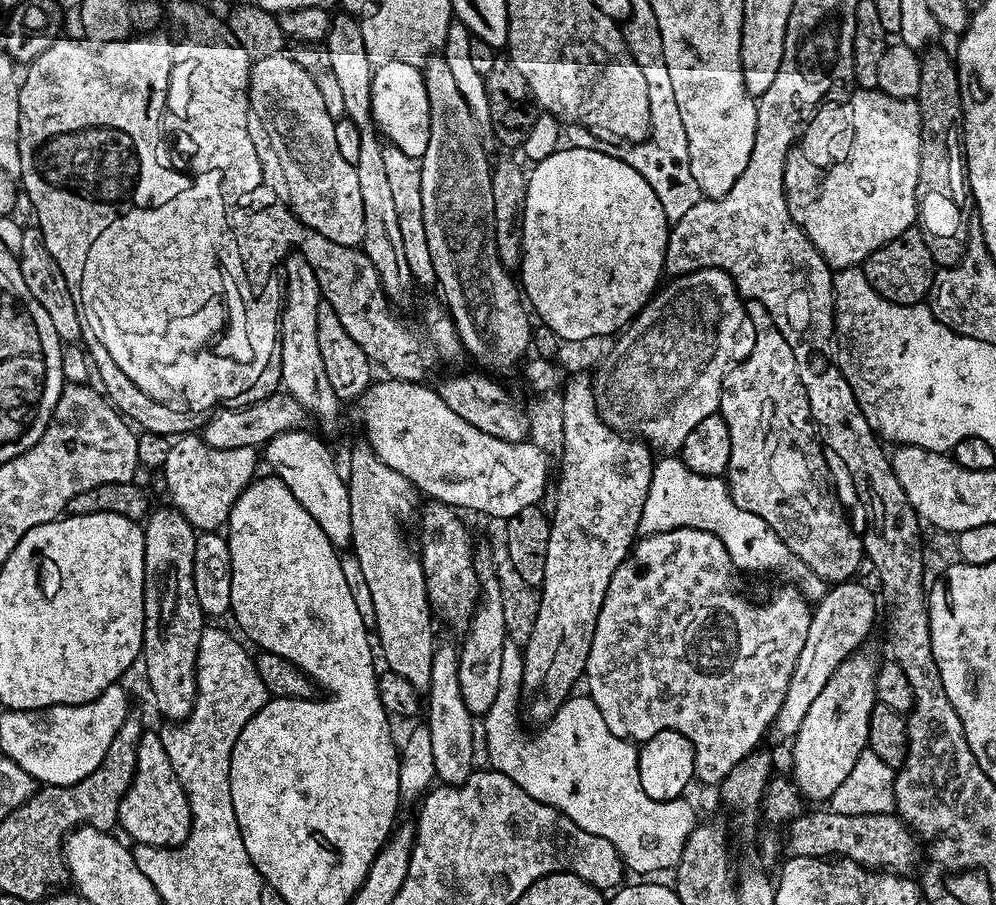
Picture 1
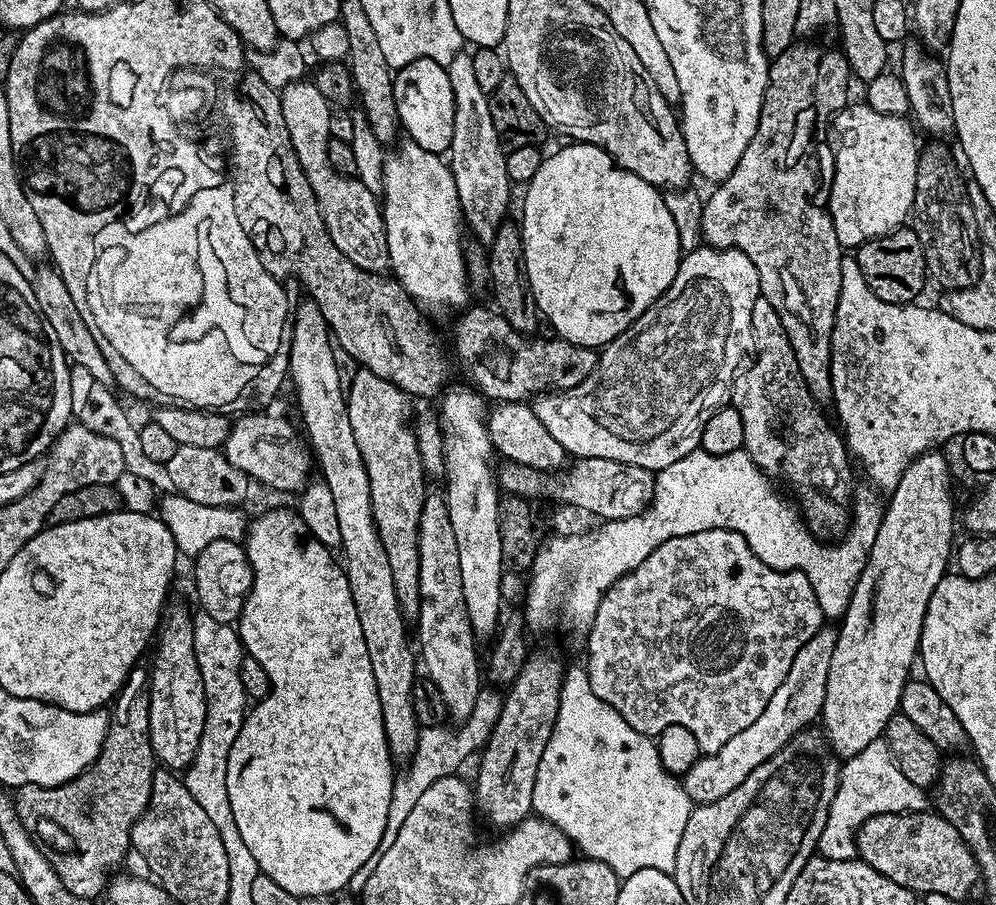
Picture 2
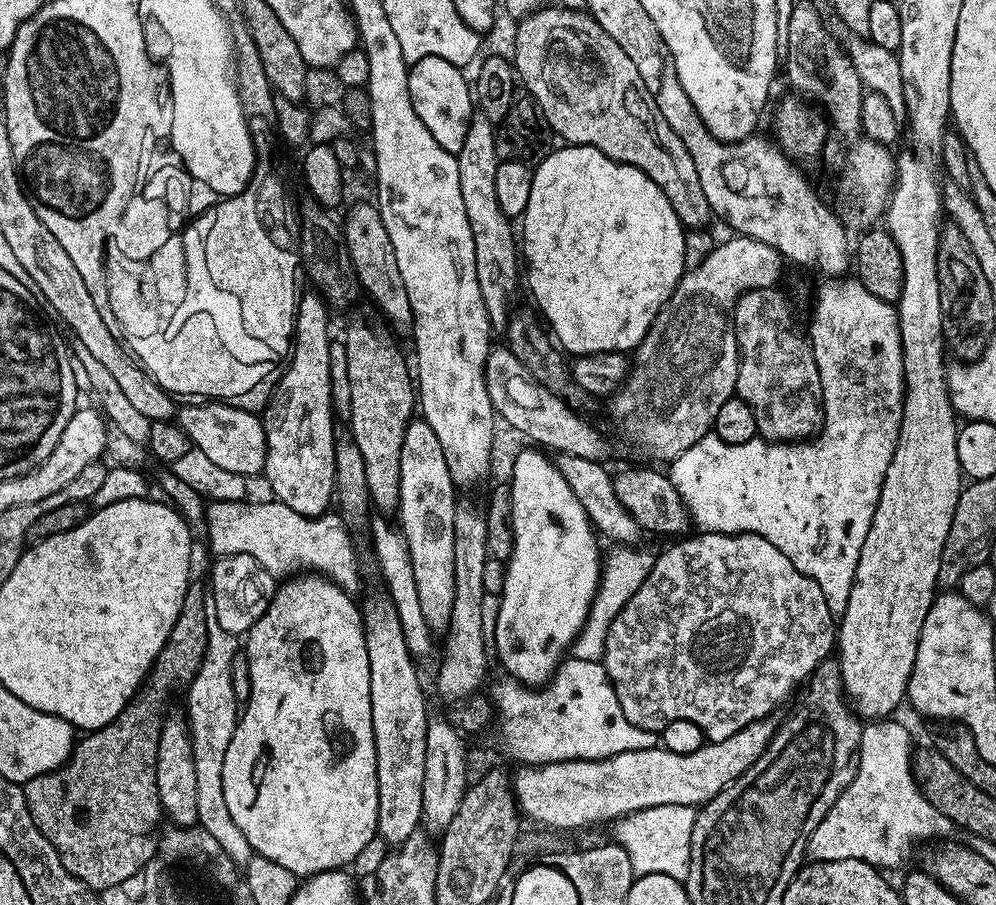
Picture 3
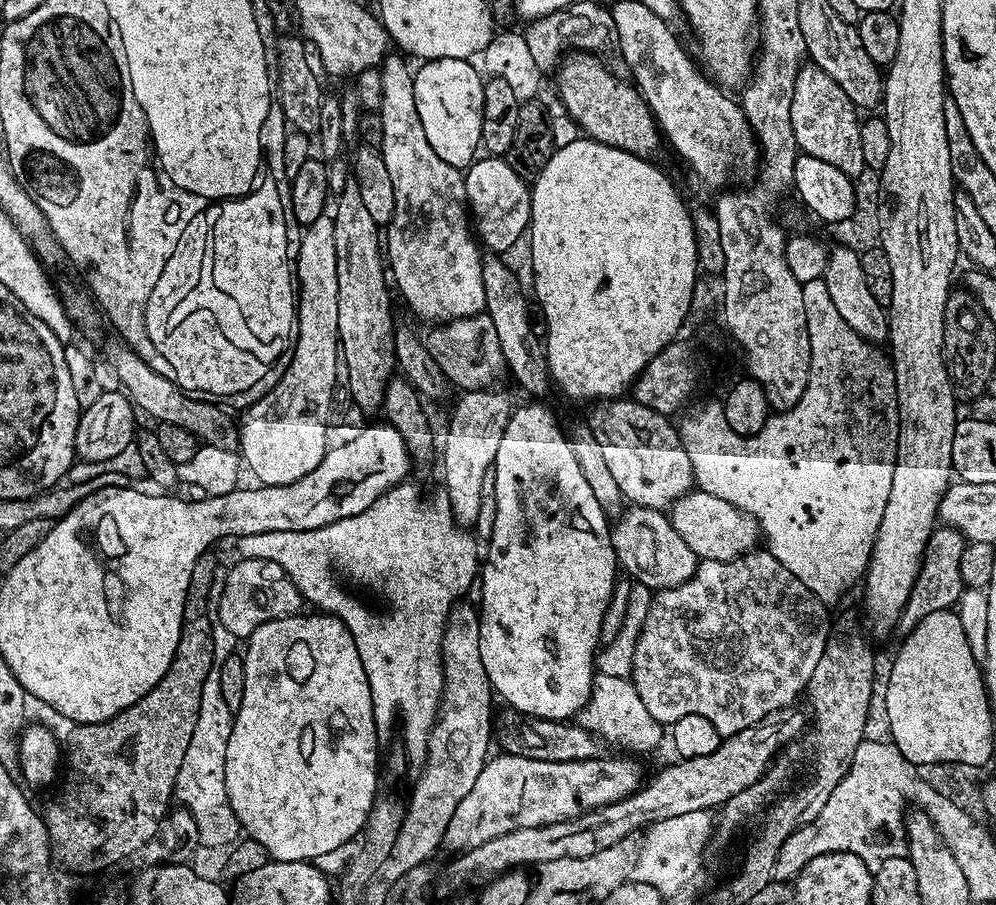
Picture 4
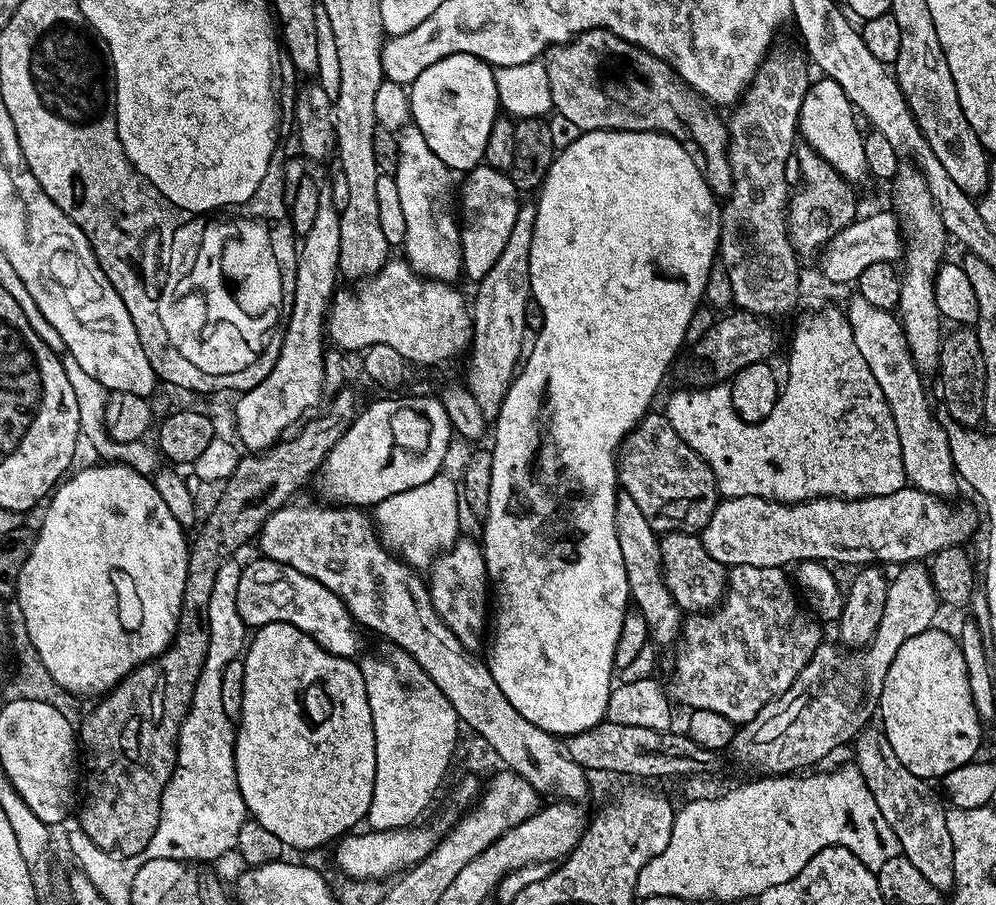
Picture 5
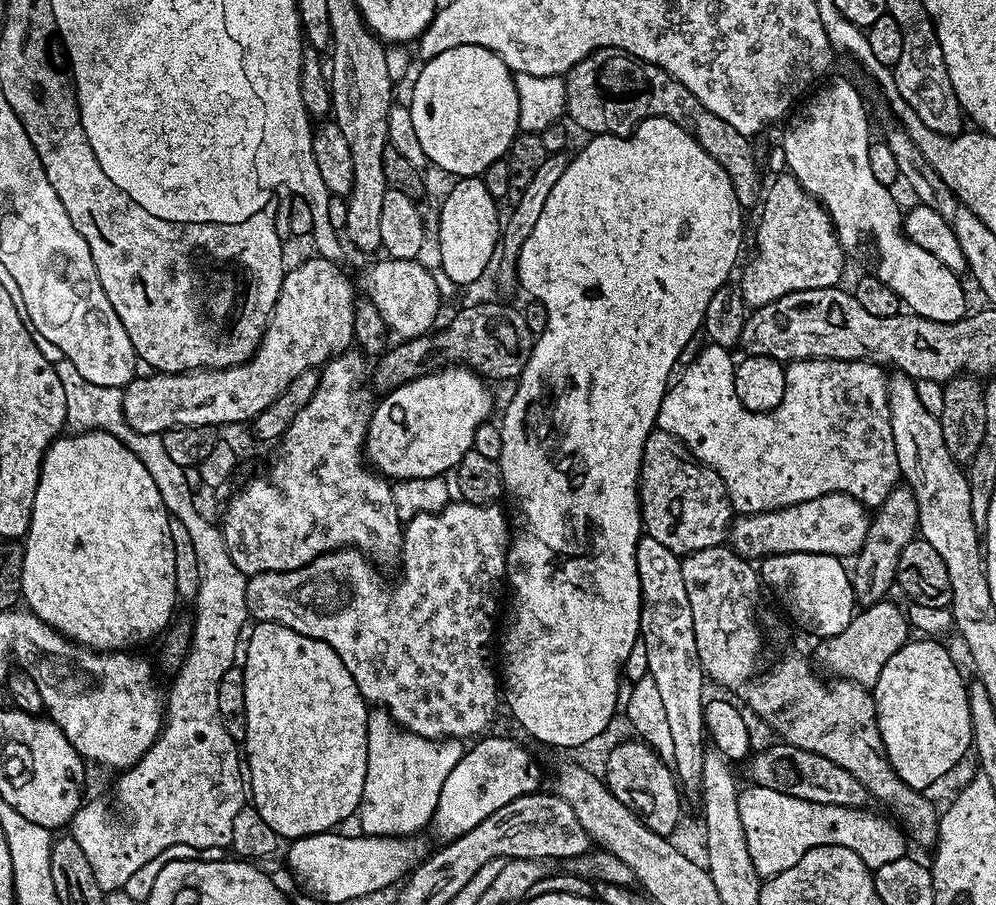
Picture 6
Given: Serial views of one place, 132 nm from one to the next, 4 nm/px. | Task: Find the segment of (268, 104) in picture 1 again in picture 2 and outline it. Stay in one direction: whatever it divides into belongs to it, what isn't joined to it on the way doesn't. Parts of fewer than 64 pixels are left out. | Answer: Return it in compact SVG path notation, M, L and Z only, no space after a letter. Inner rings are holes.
M297 82L283 88L280 92L279 117L285 120L290 142L298 154L298 162L310 182L310 190L314 190L314 198L318 198L318 210L322 210L326 230L334 246L338 246L338 250L342 250L342 254L346 254L354 266L367 272L387 273L390 265L381 201L377 193L366 190L364 183L357 180L355 175L343 176L334 170L334 166L330 166L328 141L332 139L330 114L333 105L322 98L314 82L306 83Z

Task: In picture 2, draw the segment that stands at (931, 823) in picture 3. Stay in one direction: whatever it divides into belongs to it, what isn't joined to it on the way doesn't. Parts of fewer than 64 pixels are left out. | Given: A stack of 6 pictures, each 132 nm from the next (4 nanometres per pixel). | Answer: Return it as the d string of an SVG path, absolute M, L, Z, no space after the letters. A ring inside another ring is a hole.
M881 738L870 742L866 750L847 757L840 766L840 781L838 790L834 794L834 802L830 802L830 810L826 818L826 826L820 835L818 852L825 860L855 860L858 856L858 833L864 823L878 814L894 814L895 812L922 812L929 807L930 800L926 797L925 789L914 786L902 770L892 761L888 744Z

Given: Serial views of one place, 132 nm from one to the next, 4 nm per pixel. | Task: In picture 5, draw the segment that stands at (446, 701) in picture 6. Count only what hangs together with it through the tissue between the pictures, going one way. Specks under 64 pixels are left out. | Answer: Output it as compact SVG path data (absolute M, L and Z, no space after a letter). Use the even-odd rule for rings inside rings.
M461 538L449 551L432 561L431 572L430 591L434 610L438 610L442 622L450 626L464 648L476 650L480 644L480 635L484 632L484 623L490 620L490 581L483 547L475 539ZM256 558L253 564L245 563L240 570L234 603L241 625L248 627L249 624L249 629L255 630L274 622L288 623L312 636L332 655L352 658L360 648L358 625L338 594L326 590L322 582L314 582L314 578L306 578L306 574L298 574L298 570L285 564L263 558Z

